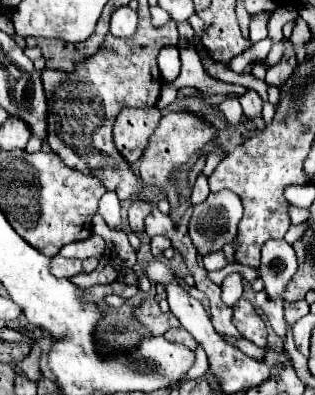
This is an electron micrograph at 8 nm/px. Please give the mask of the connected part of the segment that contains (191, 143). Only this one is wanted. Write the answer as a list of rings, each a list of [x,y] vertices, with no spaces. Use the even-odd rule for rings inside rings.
[[[181,112],[181,114],[165,114],[157,126],[157,130],[153,132],[151,140],[149,140],[149,146],[141,158],[141,164],[139,164],[139,172],[141,172],[141,178],[143,182],[151,184],[151,186],[157,186],[161,190],[167,192],[169,196],[169,204],[175,208],[179,206],[179,196],[175,192],[175,188],[171,186],[169,182],[169,172],[173,168],[179,168],[181,164],[185,164],[193,154],[199,154],[205,144],[209,144],[211,140],[215,140],[215,134],[217,130],[211,128],[209,124],[201,122],[195,114],[191,112]]]

